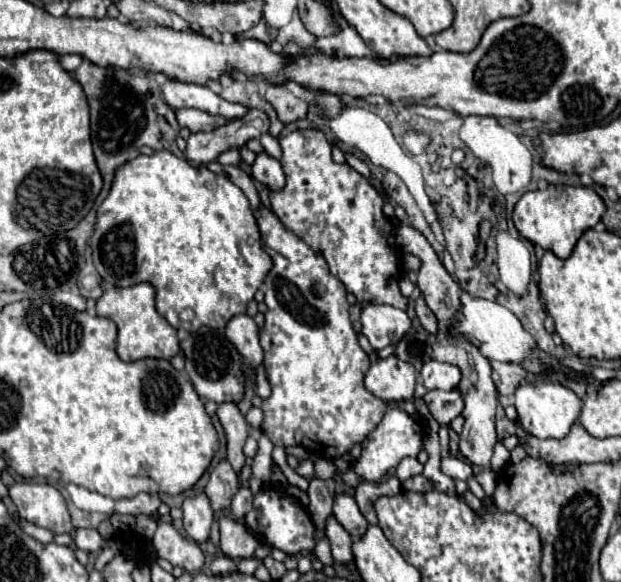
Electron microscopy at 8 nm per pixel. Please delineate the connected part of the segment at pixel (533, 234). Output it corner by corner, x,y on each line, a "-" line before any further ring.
549,185
547,189
527,191
515,205
513,223
521,237
533,245
541,245
545,251
553,251
559,259
567,259
573,253
577,239
601,221
605,213
603,199
583,185

